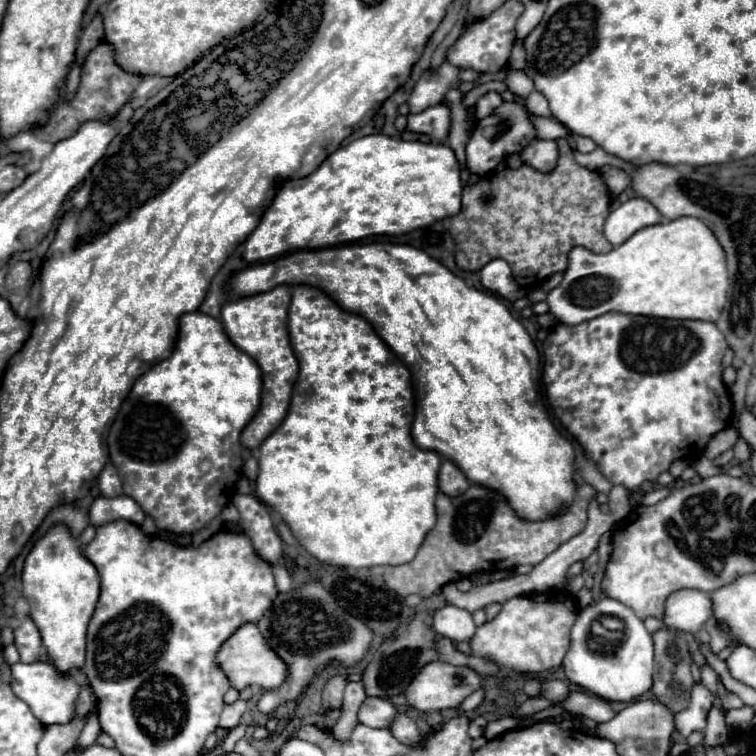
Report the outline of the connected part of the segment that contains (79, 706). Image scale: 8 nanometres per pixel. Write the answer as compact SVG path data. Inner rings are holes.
M82 686L82 690L80 690L78 696L80 698L76 700L76 716L88 716L88 712L90 712L90 708L94 704L94 698L90 694L90 688L88 686Z

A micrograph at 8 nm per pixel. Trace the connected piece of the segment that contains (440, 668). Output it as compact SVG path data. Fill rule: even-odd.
M434 660L414 676L414 680L408 684L404 696L408 704L420 712L434 712L434 710L444 710L444 708L458 708L464 698L468 698L472 692L476 692L482 686L480 676L468 668L468 666L452 666L440 660Z

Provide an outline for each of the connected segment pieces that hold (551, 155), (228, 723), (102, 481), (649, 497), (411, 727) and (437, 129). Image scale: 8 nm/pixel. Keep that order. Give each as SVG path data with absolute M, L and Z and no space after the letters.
M534 140L520 156L524 164L536 168L538 172L550 174L558 164L558 142L556 140Z
M236 700L234 704L224 706L222 716L220 716L220 726L226 728L226 730L238 726L238 724L240 724L240 718L242 718L242 714L244 714L244 710L246 710L246 702L242 702L242 700Z
M106 464L106 468L98 476L98 488L102 496L120 496L122 494L122 482L114 468L114 464Z
M666 487L654 490L650 493L647 493L642 500L642 505L654 505L658 503L660 500L666 498L671 492L673 488Z
M398 712L394 716L388 730L394 738L398 738L404 744L418 744L418 740L420 740L420 730L416 728L416 724L404 712Z
M444 104L432 106L420 114L408 116L408 130L418 132L418 134L428 134L436 142L442 142L448 138L450 126L452 126L450 108Z

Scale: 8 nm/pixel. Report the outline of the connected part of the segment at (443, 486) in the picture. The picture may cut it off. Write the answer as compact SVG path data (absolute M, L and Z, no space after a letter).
M444 460L442 462L440 476L438 476L438 484L440 484L440 490L446 496L452 496L452 498L454 496L460 496L470 486L468 478L462 474L462 470L452 460Z

